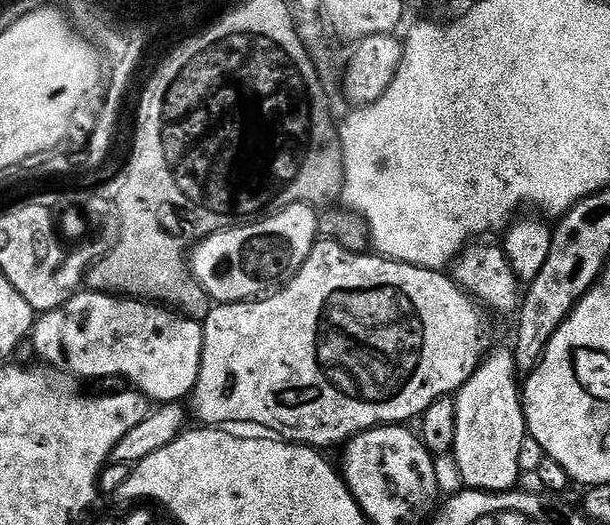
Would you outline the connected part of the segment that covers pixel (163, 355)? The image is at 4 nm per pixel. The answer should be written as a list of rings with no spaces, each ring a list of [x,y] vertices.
[[[89,289],[79,290],[71,294],[65,301],[43,310],[34,320],[32,328],[32,340],[34,339],[34,351],[43,359],[43,364],[51,368],[59,367],[62,371],[71,371],[74,375],[79,375],[82,379],[127,379],[129,386],[137,391],[139,395],[146,396],[147,400],[156,402],[155,404],[177,403],[185,400],[193,392],[194,380],[198,377],[198,366],[202,360],[202,323],[197,319],[187,319],[185,315],[165,306],[141,299],[131,299],[129,297],[119,297],[113,295],[102,295],[99,291]]]

